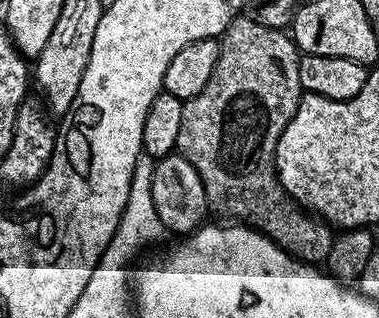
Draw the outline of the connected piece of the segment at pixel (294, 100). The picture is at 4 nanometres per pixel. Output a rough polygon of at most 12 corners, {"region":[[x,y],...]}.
{"region":[[234,18],[176,153],[212,213],[302,264],[334,227],[277,179],[303,97],[286,31]]}

